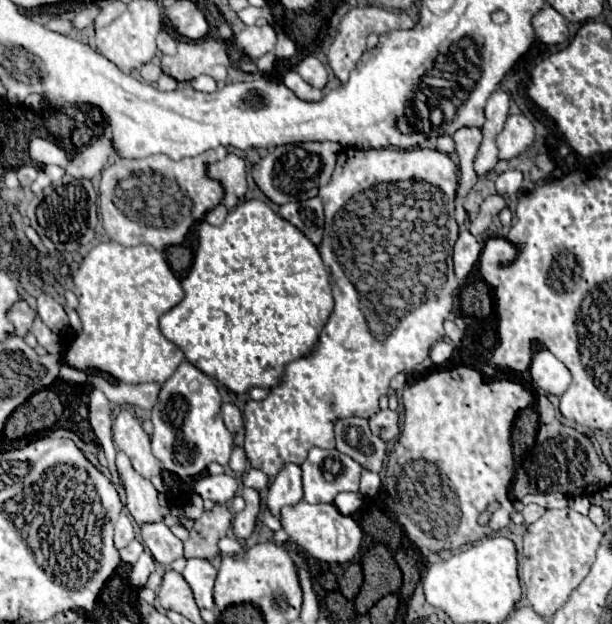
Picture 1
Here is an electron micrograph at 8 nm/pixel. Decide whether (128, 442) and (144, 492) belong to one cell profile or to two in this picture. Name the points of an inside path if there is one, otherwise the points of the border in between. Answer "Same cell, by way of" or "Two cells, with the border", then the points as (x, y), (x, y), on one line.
Two cells, with the border (117, 450), (121, 450), (129, 457), (135, 471), (138, 471), (143, 477), (150, 479)

